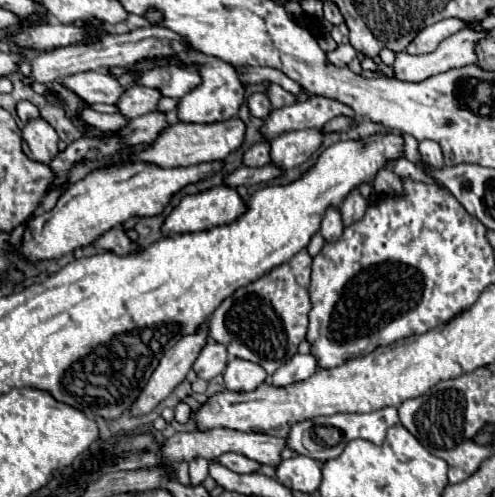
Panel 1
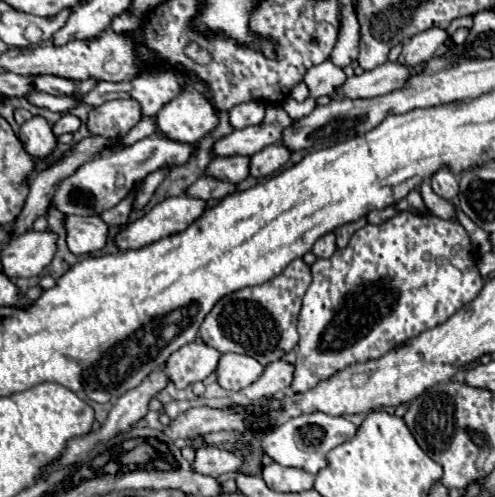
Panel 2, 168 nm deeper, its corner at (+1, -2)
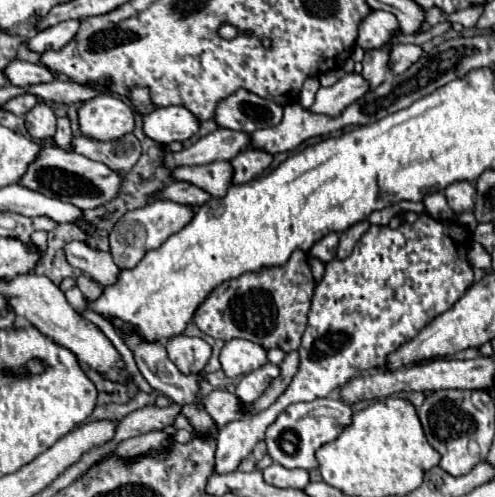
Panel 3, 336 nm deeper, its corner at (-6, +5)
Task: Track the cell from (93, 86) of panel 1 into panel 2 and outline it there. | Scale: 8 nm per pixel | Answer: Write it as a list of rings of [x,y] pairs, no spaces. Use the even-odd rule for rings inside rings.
[[[36,75],[34,85],[36,91],[48,91],[52,95],[74,95],[76,93],[76,83],[70,79],[60,79],[56,75]]]

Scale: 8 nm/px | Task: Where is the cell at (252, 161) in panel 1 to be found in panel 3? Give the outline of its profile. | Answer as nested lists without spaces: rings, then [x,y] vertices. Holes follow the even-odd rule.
[[[211,162],[211,164],[199,164],[199,166],[183,166],[173,172],[175,180],[191,182],[211,196],[225,196],[227,188],[233,182],[233,168],[231,162]]]

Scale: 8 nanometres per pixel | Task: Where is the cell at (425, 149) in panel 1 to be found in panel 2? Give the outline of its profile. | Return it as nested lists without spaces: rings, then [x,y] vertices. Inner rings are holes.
[[[444,167],[430,179],[432,191],[440,195],[442,199],[450,201],[452,205],[458,205],[458,179]]]

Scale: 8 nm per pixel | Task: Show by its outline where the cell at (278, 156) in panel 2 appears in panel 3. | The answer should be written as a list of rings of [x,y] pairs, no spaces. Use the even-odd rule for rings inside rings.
[[[259,148],[243,150],[239,156],[235,156],[231,160],[233,170],[235,170],[233,184],[245,184],[245,182],[253,180],[263,170],[267,170],[271,166],[271,162],[273,162],[273,156],[265,150],[259,150]]]

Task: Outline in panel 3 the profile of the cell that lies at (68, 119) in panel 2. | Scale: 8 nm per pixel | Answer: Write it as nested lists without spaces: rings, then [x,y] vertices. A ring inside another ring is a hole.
[[[59,118],[57,120],[57,134],[55,134],[55,144],[59,146],[59,148],[65,148],[66,151],[71,151],[71,138],[73,138],[73,134],[71,134],[71,126],[69,126],[69,118]]]

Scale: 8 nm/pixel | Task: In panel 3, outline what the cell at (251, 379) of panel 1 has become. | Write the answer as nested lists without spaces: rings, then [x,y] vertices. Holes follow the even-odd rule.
[[[229,340],[221,348],[221,366],[229,378],[239,378],[267,364],[267,350],[249,340]]]

